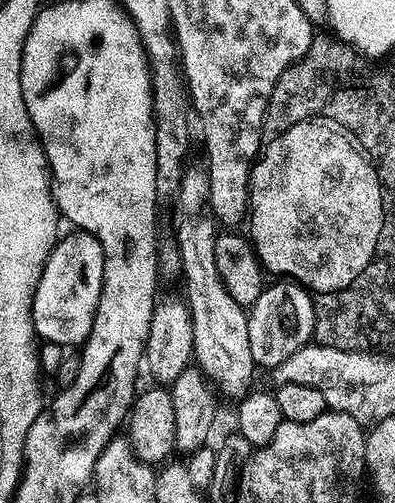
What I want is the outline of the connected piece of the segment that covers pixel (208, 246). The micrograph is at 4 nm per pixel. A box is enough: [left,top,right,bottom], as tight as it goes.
[173,164,257,399]

